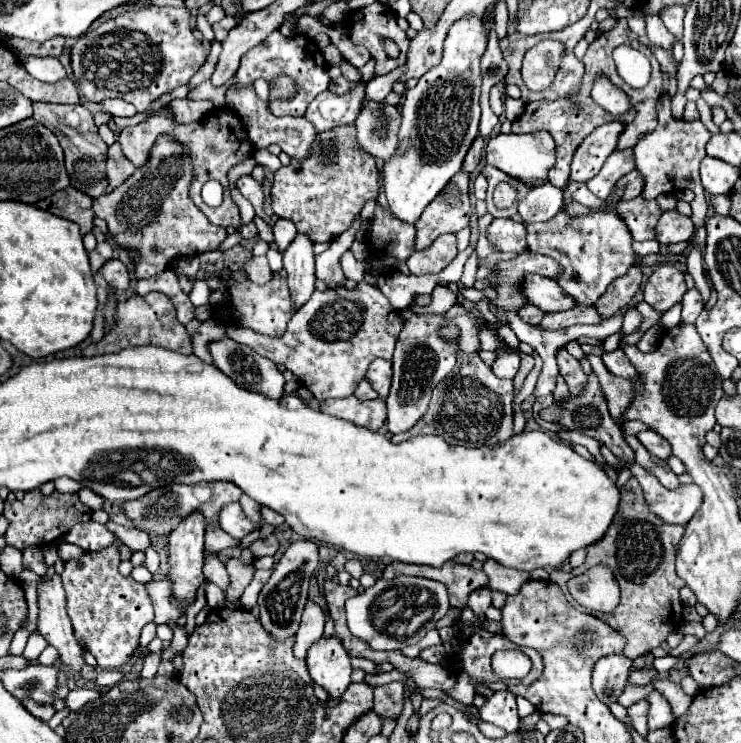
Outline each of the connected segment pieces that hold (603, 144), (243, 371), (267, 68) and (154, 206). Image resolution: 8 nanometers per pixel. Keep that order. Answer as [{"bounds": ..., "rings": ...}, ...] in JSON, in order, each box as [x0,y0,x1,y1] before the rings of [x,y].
[{"bounds":[570,120,624,182],"rings":[[[620,120],[596,128],[574,154],[570,182],[586,182],[594,178],[602,170],[606,158],[616,150],[620,132],[624,132],[624,124],[620,124]]]},{"bounds":[208,336,284,400],"rings":[[[228,336],[220,338],[220,340],[212,340],[208,342],[208,350],[212,354],[212,360],[214,360],[214,366],[220,368],[228,378],[232,378],[238,386],[246,388],[246,390],[252,390],[252,392],[260,392],[268,398],[274,398],[278,400],[282,394],[284,394],[284,376],[280,374],[280,370],[276,368],[276,364],[264,356],[260,356],[258,352],[254,352],[252,348],[244,346],[244,344],[238,344],[234,340],[230,340]]]},{"bounds":[238,30,330,116],"rings":[[[278,30],[272,32],[268,36],[266,42],[258,44],[256,48],[252,48],[250,52],[246,52],[242,56],[242,64],[238,68],[238,84],[250,84],[254,82],[256,78],[264,78],[264,80],[274,80],[276,76],[280,74],[288,74],[292,76],[294,80],[298,80],[300,84],[300,92],[296,94],[296,98],[292,100],[276,100],[276,102],[270,102],[270,112],[276,114],[276,116],[304,116],[308,104],[324,90],[328,90],[330,86],[330,74],[328,74],[328,66],[326,66],[326,60],[324,60],[324,54],[318,50],[318,46],[302,36],[302,34],[296,34],[296,36],[290,36],[290,38],[284,38]]]},{"bounds":[94,136,228,278],"rings":[[[160,136],[152,148],[150,160],[134,172],[112,194],[94,198],[94,214],[106,220],[112,234],[112,242],[124,248],[138,248],[140,260],[136,260],[136,276],[152,278],[166,270],[174,260],[196,256],[216,250],[228,236],[226,228],[214,226],[188,198],[188,186],[192,180],[192,160],[186,148]]]}]

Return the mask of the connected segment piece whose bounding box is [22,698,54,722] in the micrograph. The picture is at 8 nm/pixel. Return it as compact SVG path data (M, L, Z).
M24 700L22 702L22 706L32 714L32 716L36 716L36 718L40 718L40 720L44 720L44 722L48 722L52 716L54 716L54 708L50 706L50 704L38 704L38 702L34 702L34 700Z

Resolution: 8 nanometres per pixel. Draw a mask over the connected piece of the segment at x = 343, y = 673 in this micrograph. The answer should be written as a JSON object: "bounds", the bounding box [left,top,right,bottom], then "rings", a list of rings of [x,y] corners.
{"bounds":[306,636,350,698],"rings":[[[336,636],[320,638],[306,656],[308,672],[314,684],[320,684],[330,698],[340,698],[344,690],[350,686],[350,656]]]}

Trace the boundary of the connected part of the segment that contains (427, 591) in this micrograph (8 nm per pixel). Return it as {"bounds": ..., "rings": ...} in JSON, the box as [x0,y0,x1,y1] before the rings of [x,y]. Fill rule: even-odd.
{"bounds":[345,576,450,650],"rings":[[[396,576],[392,580],[378,578],[374,586],[345,603],[350,632],[374,650],[400,650],[416,644],[430,628],[436,628],[436,622],[448,612],[448,608],[450,604],[444,584],[414,576]]]}

